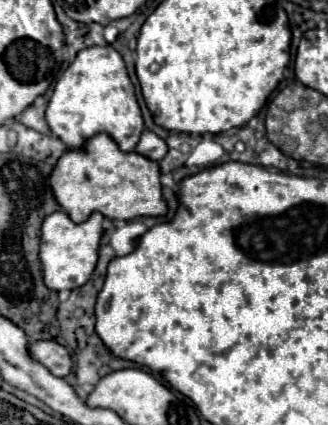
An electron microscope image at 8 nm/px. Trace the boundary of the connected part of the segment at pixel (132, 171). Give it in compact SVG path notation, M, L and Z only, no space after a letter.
M106 134L88 138L82 148L66 150L50 172L50 188L56 202L74 222L84 222L92 212L100 212L110 220L166 214L158 162L150 162L136 152L122 152Z

